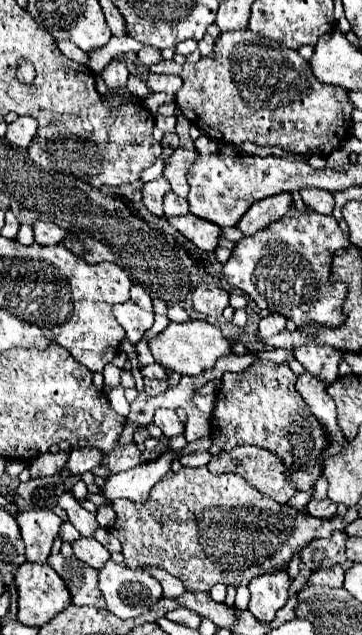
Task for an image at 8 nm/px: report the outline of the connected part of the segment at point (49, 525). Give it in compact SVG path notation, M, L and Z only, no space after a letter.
M32 509L18 513L16 521L26 543L26 559L46 563L52 543L60 533L62 519L50 509Z

